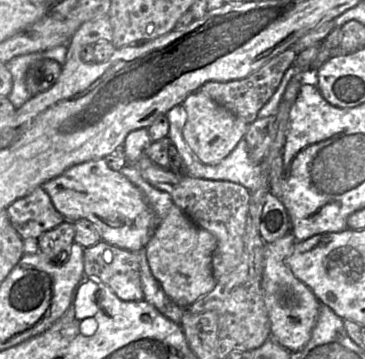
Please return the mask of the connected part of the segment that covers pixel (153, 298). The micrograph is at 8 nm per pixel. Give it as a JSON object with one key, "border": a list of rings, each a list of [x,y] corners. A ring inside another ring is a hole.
{"border":[[[145,249],[136,252],[136,254],[139,256],[141,287],[144,294],[144,301],[152,304],[172,322],[180,324],[183,316],[183,308],[166,295],[160,283],[153,276]]]}

